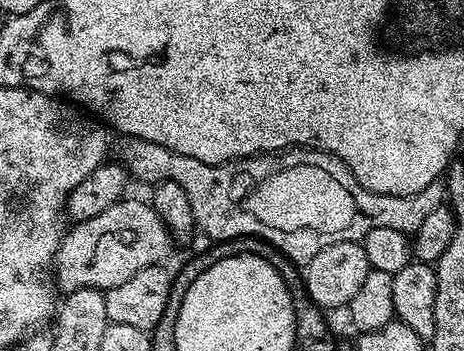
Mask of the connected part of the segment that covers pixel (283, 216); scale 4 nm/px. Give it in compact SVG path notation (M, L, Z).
M129 139L124 142L125 150L122 151L120 160L129 171L130 178L141 181L153 181L152 183L160 183L163 181L174 181L179 183L179 187L183 187L183 191L187 191L187 199L191 199L193 204L193 220L196 228L201 229L207 236L213 237L214 242L232 241L234 237L260 237L263 241L268 241L275 248L288 257L294 265L304 267L311 259L315 259L315 255L319 255L319 251L323 251L323 247L339 243L343 239L341 233L341 221L345 221L349 217L349 197L348 193L362 192L361 184L355 179L355 175L348 167L337 157L330 157L321 149L295 149L284 150L280 155L258 155L256 157L247 157L236 161L225 161L222 165L212 165L211 163L203 163L199 159L191 159L191 155L179 155L175 151L167 151L167 147L159 147L150 141L140 139Z

